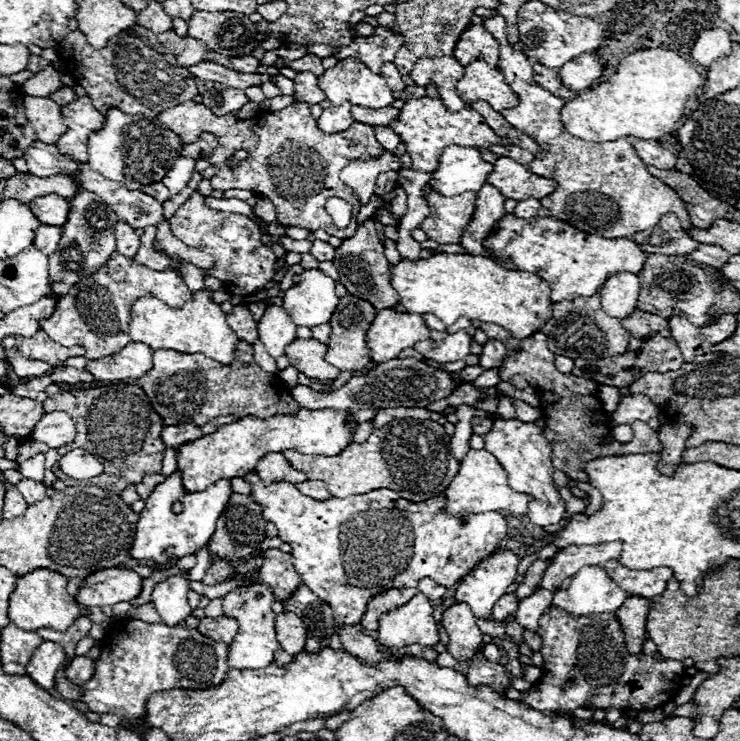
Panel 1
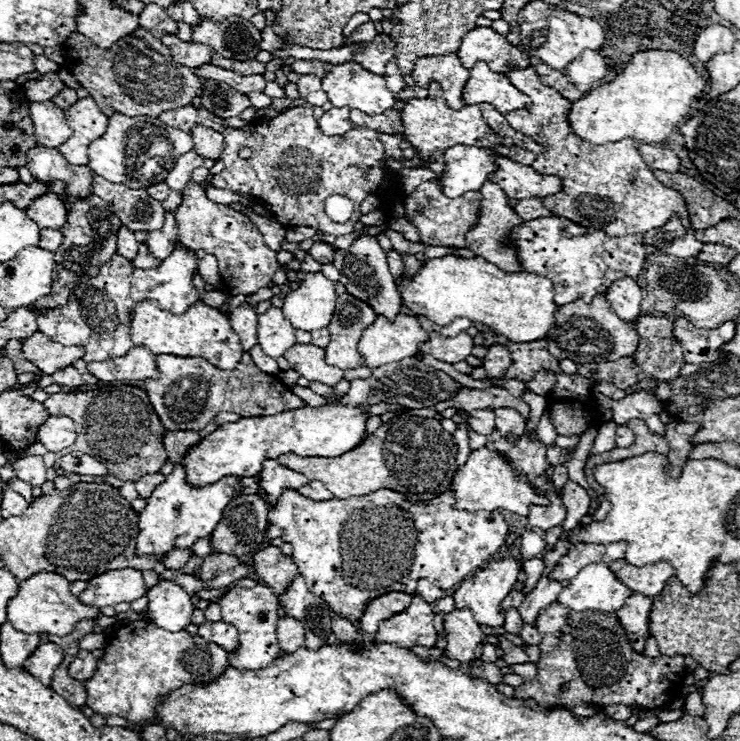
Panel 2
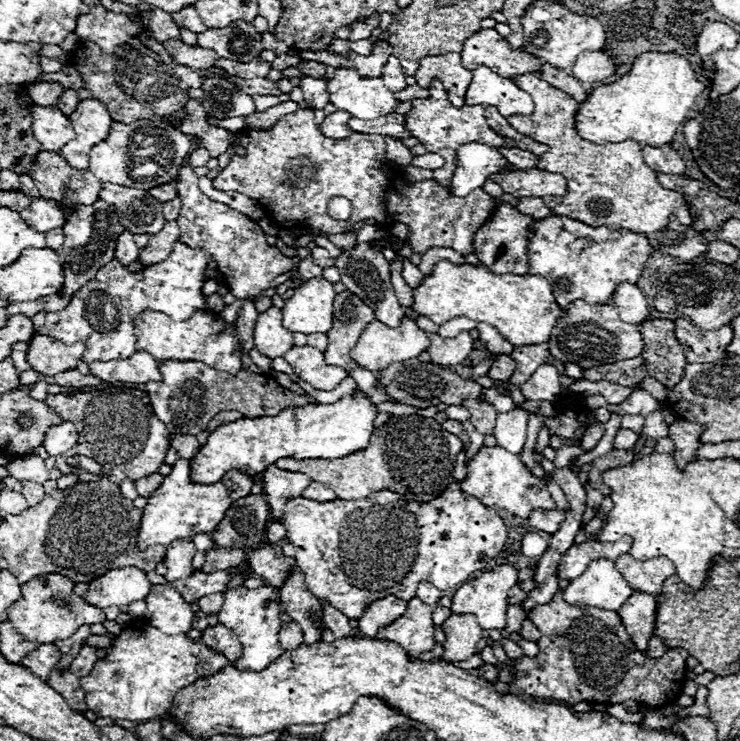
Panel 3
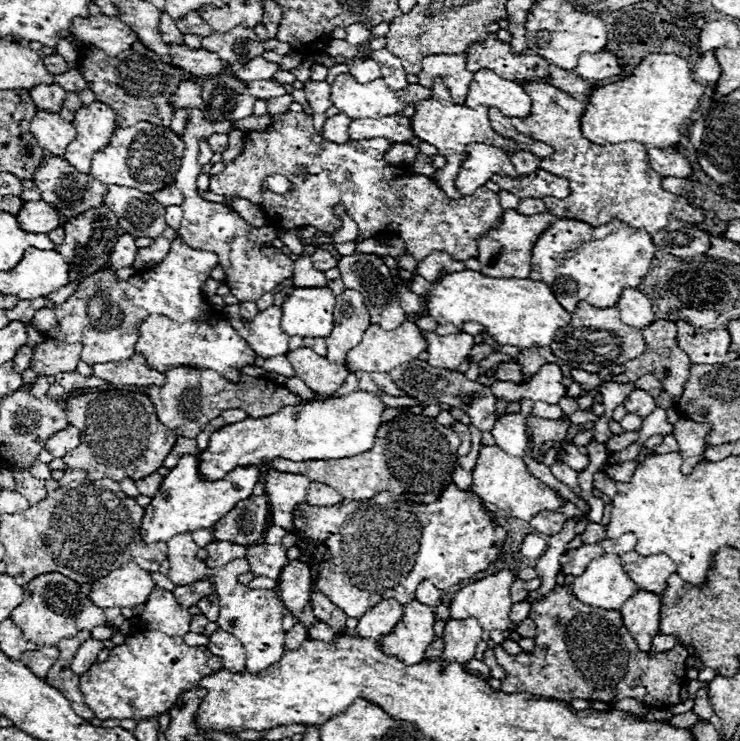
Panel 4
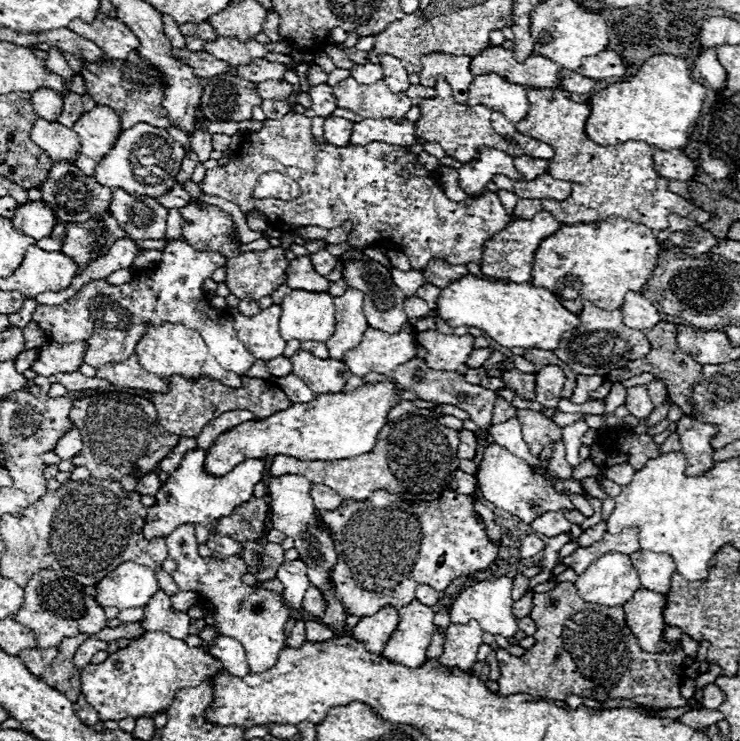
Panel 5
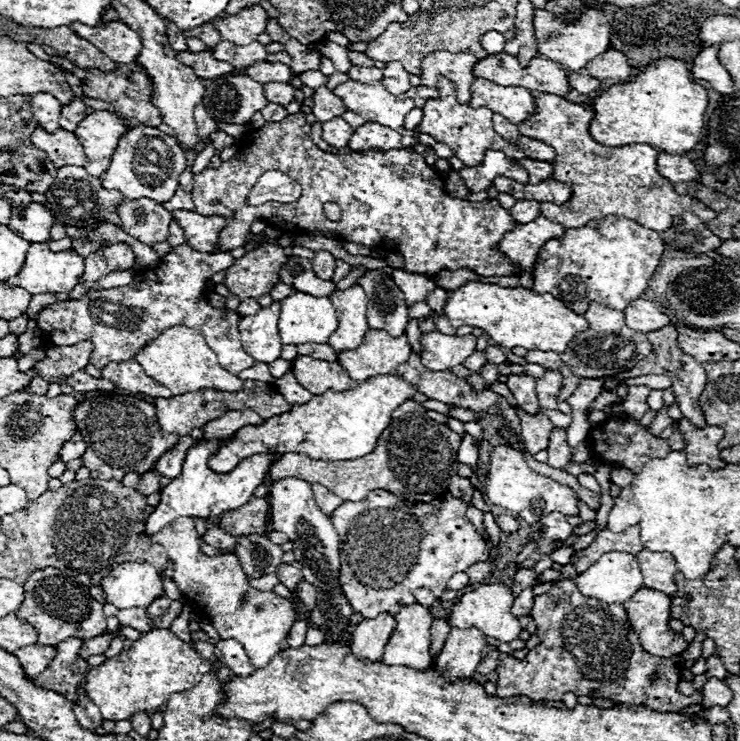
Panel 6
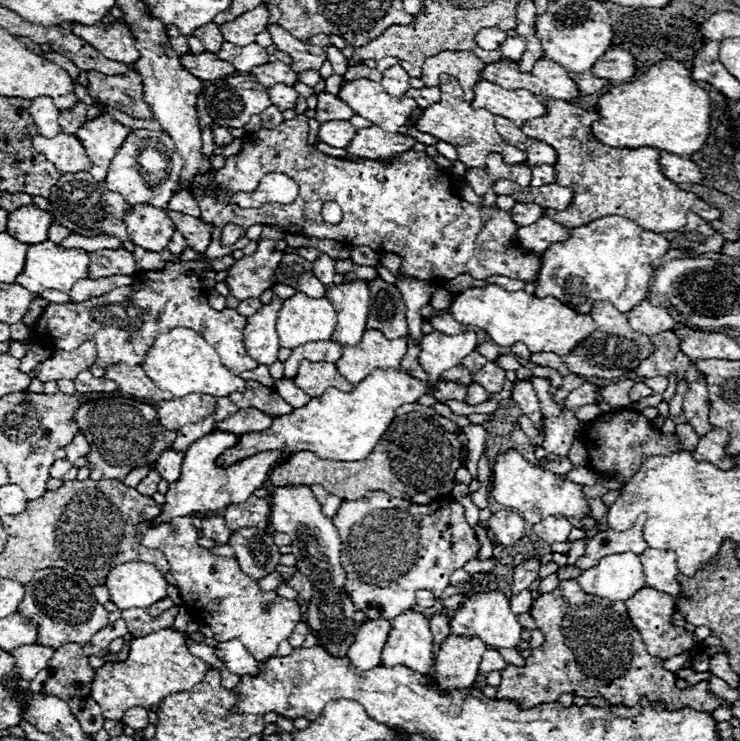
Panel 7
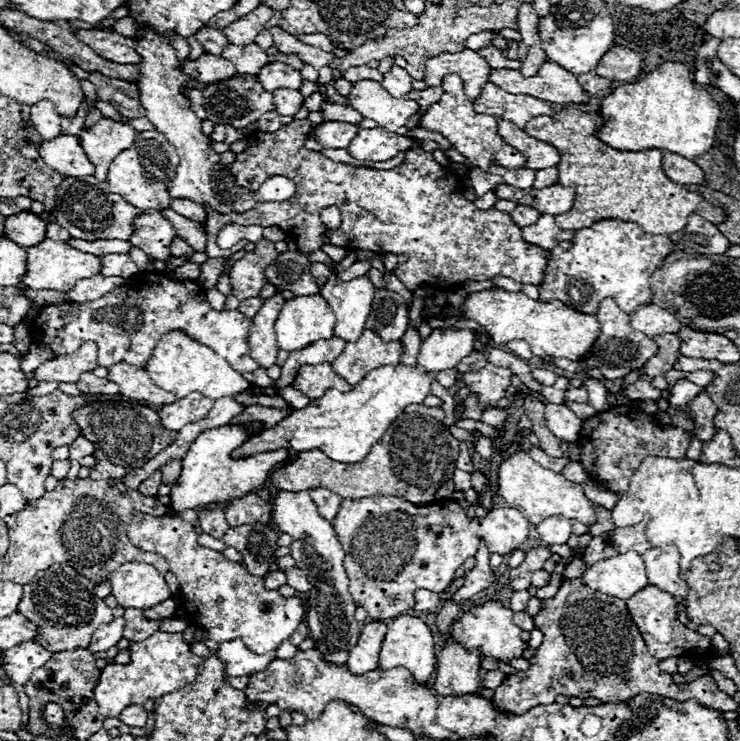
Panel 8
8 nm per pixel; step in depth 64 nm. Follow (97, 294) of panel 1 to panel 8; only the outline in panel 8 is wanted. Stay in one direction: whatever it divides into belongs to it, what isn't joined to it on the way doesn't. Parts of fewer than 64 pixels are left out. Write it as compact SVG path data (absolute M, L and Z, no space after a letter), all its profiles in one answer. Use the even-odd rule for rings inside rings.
M138 274L136 280L124 284L92 302L64 302L56 306L44 306L34 320L34 340L46 344L56 356L74 354L84 342L98 344L98 364L114 366L128 362L136 368L144 368L152 350L162 334L184 330L190 338L212 348L228 360L238 372L254 372L258 368L250 354L248 330L252 320L238 310L214 310L206 298L200 297L200 288L194 280L176 282L164 274Z

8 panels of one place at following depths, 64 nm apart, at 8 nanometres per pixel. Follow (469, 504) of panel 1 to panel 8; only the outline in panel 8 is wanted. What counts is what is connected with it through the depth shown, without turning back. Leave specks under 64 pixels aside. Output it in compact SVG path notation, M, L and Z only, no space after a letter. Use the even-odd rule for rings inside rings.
M524 452L510 454L502 464L498 472L498 496L504 498L508 504L516 504L518 510L524 512L524 516L532 524L540 524L542 520L550 516L564 516L568 520L578 520L586 526L596 524L596 512L592 502L584 496L584 490L580 484L566 480L562 474L542 468L538 462L534 462Z

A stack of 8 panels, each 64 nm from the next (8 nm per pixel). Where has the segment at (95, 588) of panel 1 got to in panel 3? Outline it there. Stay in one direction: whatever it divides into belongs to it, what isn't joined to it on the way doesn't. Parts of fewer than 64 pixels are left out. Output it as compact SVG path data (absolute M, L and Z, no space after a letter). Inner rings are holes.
M126 566L112 570L98 580L90 582L88 592L84 594L84 600L98 608L108 606L128 606L132 602L144 600L152 590L152 584L146 576L146 572Z

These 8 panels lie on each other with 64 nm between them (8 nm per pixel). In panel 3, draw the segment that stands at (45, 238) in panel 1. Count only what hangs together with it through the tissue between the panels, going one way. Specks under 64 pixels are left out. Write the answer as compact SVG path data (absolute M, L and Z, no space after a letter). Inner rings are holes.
M56 228L54 232L46 232L46 246L48 246L48 248L56 250L58 246L62 246L62 242L64 242L64 232L62 232L62 228Z

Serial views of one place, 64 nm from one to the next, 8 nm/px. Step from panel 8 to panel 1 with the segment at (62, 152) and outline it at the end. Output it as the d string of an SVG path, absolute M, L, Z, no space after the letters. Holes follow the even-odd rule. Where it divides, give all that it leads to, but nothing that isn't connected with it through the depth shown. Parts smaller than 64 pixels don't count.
M24 96L26 116L36 132L36 138L44 144L56 144L66 132L66 124L60 114L60 106L50 98Z

